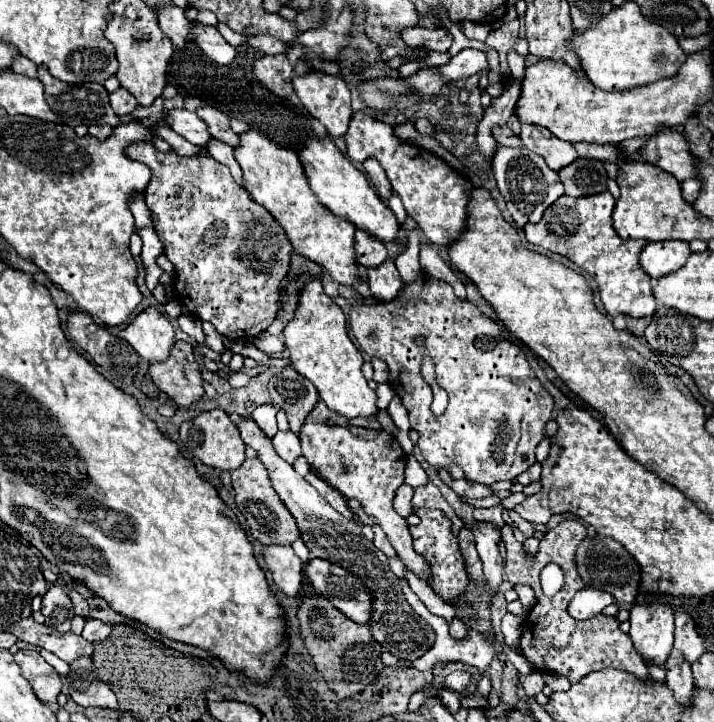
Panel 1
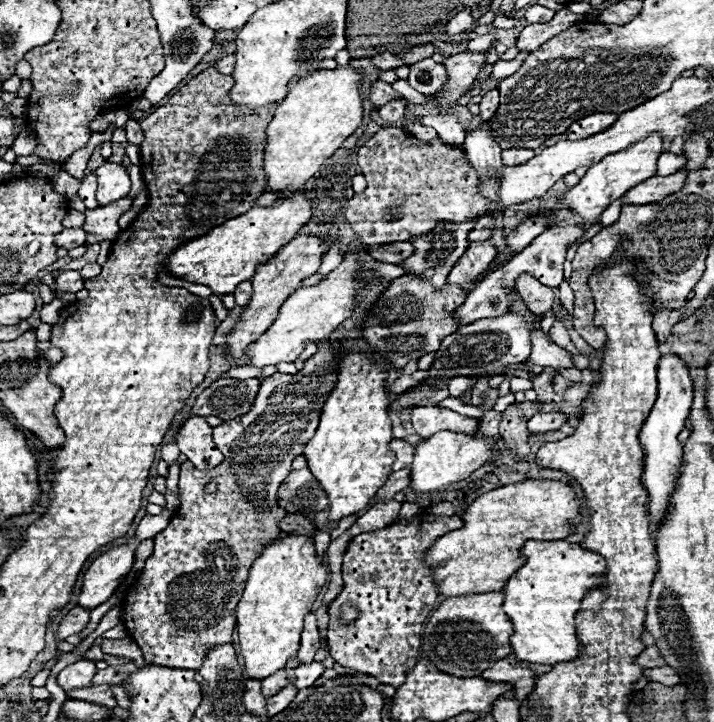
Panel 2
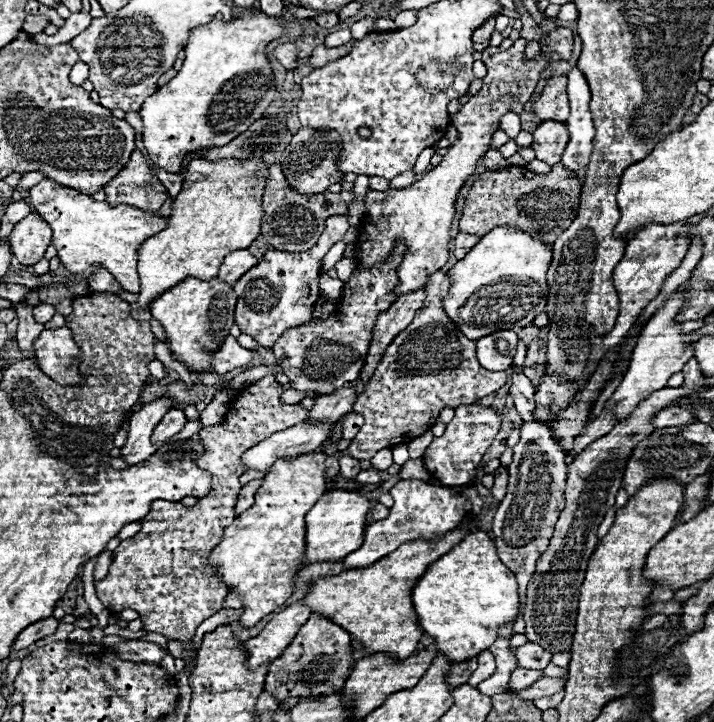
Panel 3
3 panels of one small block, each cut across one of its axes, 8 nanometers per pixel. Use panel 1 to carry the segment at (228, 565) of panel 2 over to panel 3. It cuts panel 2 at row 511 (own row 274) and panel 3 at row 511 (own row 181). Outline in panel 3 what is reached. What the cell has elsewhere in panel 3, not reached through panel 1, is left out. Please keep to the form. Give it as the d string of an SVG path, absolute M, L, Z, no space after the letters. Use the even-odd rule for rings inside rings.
M272 372L242 390L222 424L200 430L206 452L194 456L194 462L212 474L210 494L198 498L192 508L182 508L180 502L154 500L140 532L120 542L112 552L106 578L96 582L96 594L106 608L113 613L126 608L136 610L146 632L160 632L168 640L190 640L196 628L222 608L228 586L216 580L216 570L208 566L208 556L222 538L224 528L236 518L234 504L242 488L240 456L266 436L290 428L308 416L308 410L280 402L282 392L284 388L280 388Z

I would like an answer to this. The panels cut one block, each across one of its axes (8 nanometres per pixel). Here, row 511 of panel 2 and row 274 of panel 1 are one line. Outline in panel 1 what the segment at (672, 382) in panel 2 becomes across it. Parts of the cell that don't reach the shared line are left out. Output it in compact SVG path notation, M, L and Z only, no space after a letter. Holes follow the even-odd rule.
M666 240L666 242L648 242L640 254L640 266L652 278L662 278L682 268L690 256L688 242L684 240Z

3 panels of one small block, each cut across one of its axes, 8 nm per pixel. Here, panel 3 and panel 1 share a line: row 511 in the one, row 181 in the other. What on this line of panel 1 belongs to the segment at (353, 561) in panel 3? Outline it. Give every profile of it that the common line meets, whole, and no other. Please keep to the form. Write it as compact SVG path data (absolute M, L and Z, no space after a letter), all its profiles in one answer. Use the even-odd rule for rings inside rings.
M356 112L344 138L350 160L380 160L380 166L386 170L392 188L400 194L408 216L422 228L422 232L432 244L450 246L466 232L466 208L470 202L470 190L474 188L466 176L460 176L460 172L438 160L438 156L422 150L420 146L396 138L392 134L392 126L376 120L370 112Z

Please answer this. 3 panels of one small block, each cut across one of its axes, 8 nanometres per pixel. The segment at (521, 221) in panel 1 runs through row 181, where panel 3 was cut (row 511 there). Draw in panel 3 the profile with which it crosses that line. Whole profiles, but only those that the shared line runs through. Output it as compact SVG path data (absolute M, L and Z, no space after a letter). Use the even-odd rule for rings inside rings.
M512 366L510 370L512 370L510 396L514 400L518 414L522 414L524 424L520 428L520 440L514 446L514 460L508 466L508 474L510 474L508 492L494 514L492 532L494 532L494 542L498 548L500 560L516 574L516 580L518 580L521 607L514 625L514 632L524 634L525 622L522 619L524 612L522 610L526 607L526 589L536 570L536 560L542 556L542 552L546 552L554 532L554 524L564 508L566 454L560 448L560 444L552 438L546 424L540 424L534 420L534 416L530 416L530 412L534 410L532 382L522 372L518 372L516 366Z

